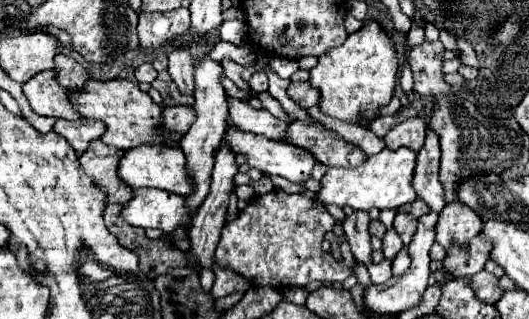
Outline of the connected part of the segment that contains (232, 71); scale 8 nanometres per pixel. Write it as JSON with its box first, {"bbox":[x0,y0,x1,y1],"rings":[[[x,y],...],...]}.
{"bbox":[222,59,248,91],"rings":[[[222,59],[222,67],[224,67],[224,73],[226,73],[226,77],[228,79],[232,79],[242,91],[248,91],[248,87],[246,87],[246,83],[244,83],[244,79],[240,77],[240,73],[244,71],[244,67],[242,65],[238,65],[238,63],[234,63],[232,59]]]}

